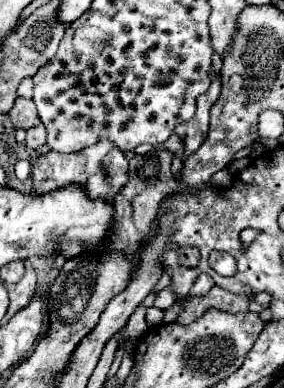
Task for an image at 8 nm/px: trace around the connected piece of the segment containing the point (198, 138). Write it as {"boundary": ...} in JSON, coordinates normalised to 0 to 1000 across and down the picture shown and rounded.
{"boundary":[[[739,173],[739,229],[697,250],[697,276],[690,296],[662,317],[634,317],[620,327],[620,348],[641,353],[648,363],[648,410],[676,399],[725,358],[732,343],[732,302],[739,302],[739,276],[761,265],[775,245],[775,193]]]}

